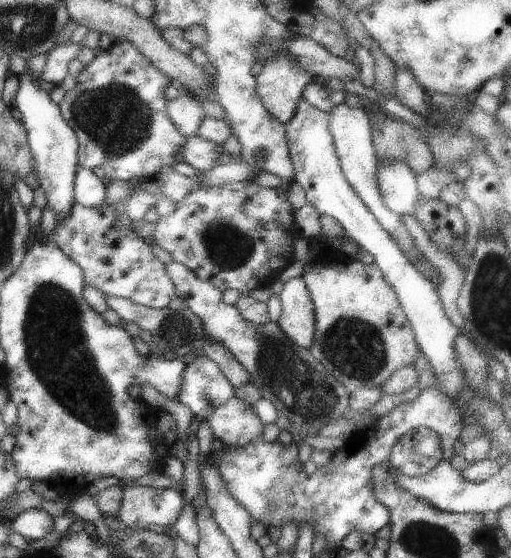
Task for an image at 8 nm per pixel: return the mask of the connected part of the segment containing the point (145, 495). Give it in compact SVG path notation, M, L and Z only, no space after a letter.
M132 483L122 489L117 518L128 527L147 528L153 524L171 526L185 508L179 489L156 489Z

